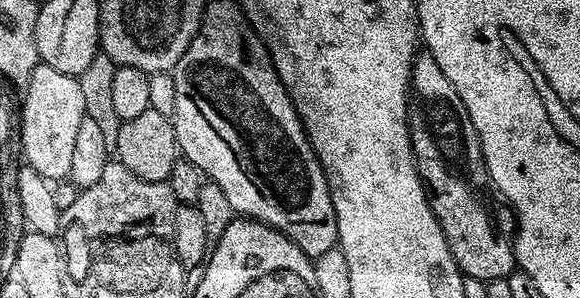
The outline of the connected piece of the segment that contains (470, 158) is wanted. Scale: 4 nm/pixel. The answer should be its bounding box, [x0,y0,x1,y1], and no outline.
[409,54,516,282]

